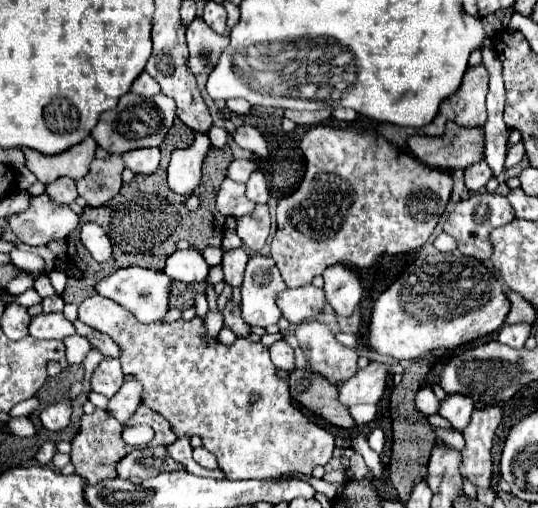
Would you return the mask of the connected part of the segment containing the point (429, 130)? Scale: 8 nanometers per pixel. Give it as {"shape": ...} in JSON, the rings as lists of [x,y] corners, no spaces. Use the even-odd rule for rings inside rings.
{"shape":[[[485,64],[469,66],[459,90],[445,98],[439,106],[439,112],[431,124],[427,124],[421,132],[425,136],[441,138],[445,136],[445,122],[453,120],[461,128],[483,128],[487,122],[485,96],[489,86],[489,70]]]}

